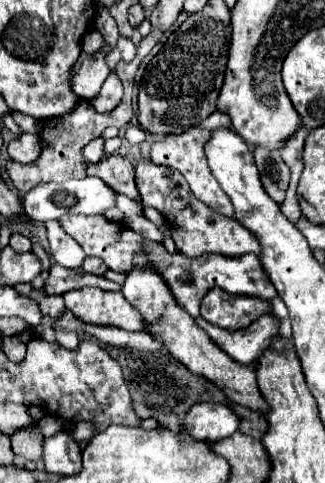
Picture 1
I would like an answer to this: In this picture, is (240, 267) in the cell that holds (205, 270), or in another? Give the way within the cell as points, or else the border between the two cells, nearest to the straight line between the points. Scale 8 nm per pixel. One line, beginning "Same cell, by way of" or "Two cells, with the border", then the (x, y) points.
Same cell, by way of (210, 266)

